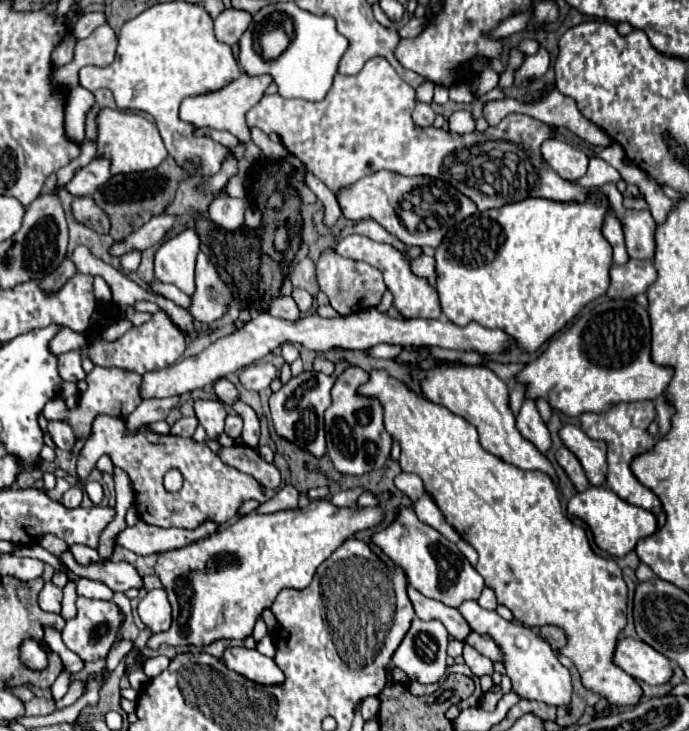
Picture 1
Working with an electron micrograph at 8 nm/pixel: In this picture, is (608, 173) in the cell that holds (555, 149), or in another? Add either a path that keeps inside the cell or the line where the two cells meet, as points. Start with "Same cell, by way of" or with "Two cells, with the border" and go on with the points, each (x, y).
Two cells, with the border (572, 181), (581, 179), (587, 173), (589, 159)

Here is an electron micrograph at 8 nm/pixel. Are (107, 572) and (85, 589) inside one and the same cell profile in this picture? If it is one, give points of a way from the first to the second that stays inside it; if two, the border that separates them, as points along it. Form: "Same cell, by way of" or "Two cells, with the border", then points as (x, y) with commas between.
Two cells, with the border (77, 578), (85, 577), (90, 578), (91, 580), (100, 580), (103, 584), (109, 586), (109, 588), (111, 588), (111, 590), (113, 590), (114, 593)

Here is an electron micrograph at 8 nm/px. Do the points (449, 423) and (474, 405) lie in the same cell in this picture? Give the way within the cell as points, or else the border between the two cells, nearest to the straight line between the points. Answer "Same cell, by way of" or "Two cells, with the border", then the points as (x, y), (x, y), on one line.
Two cells, with the border (424, 395), (433, 404), (444, 406), (451, 414), (461, 416), (469, 424), (472, 424), (477, 429), (481, 446), (489, 454), (497, 457)

